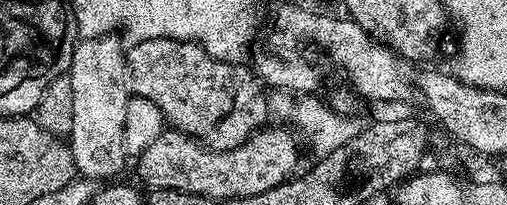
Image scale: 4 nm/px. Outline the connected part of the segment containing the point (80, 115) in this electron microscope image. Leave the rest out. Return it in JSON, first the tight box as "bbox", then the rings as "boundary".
{"bbox":[66,36,130,184],"boundary":[[[105,36],[77,41],[76,50],[72,53],[72,67],[66,76],[70,80],[70,88],[74,88],[74,128],[70,145],[77,175],[94,178],[100,184],[119,179],[126,159],[124,129],[130,97],[128,59],[121,39]]]}

